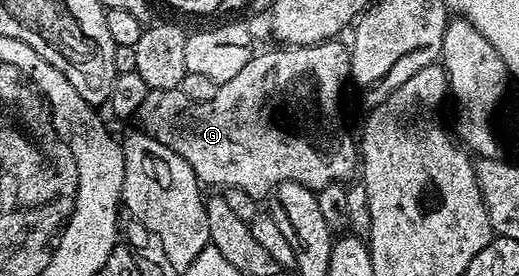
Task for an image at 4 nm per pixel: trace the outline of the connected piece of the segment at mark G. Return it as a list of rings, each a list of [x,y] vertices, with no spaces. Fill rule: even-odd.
[[[337,39],[327,40],[324,44],[309,44],[303,48],[293,46],[275,47],[275,52],[262,52],[251,56],[248,66],[244,66],[244,70],[240,70],[240,74],[236,74],[236,78],[228,78],[228,82],[218,85],[216,90],[216,98],[208,102],[200,102],[199,104],[191,103],[182,91],[178,88],[174,89],[156,89],[148,94],[148,98],[144,98],[144,106],[140,106],[137,119],[142,120],[141,127],[149,136],[155,136],[161,144],[168,146],[168,150],[172,150],[176,154],[180,154],[180,158],[184,158],[184,162],[188,162],[188,166],[192,166],[192,170],[198,175],[199,181],[203,185],[222,184],[223,189],[239,188],[247,191],[248,194],[255,198],[266,198],[273,193],[278,185],[284,182],[298,182],[305,188],[315,190],[323,190],[329,184],[338,184],[341,180],[349,181],[350,175],[356,172],[356,152],[349,148],[342,141],[342,136],[338,133],[338,115],[342,112],[342,91],[345,90],[346,84],[351,83],[350,79],[350,50],[345,43],[339,42]]]

